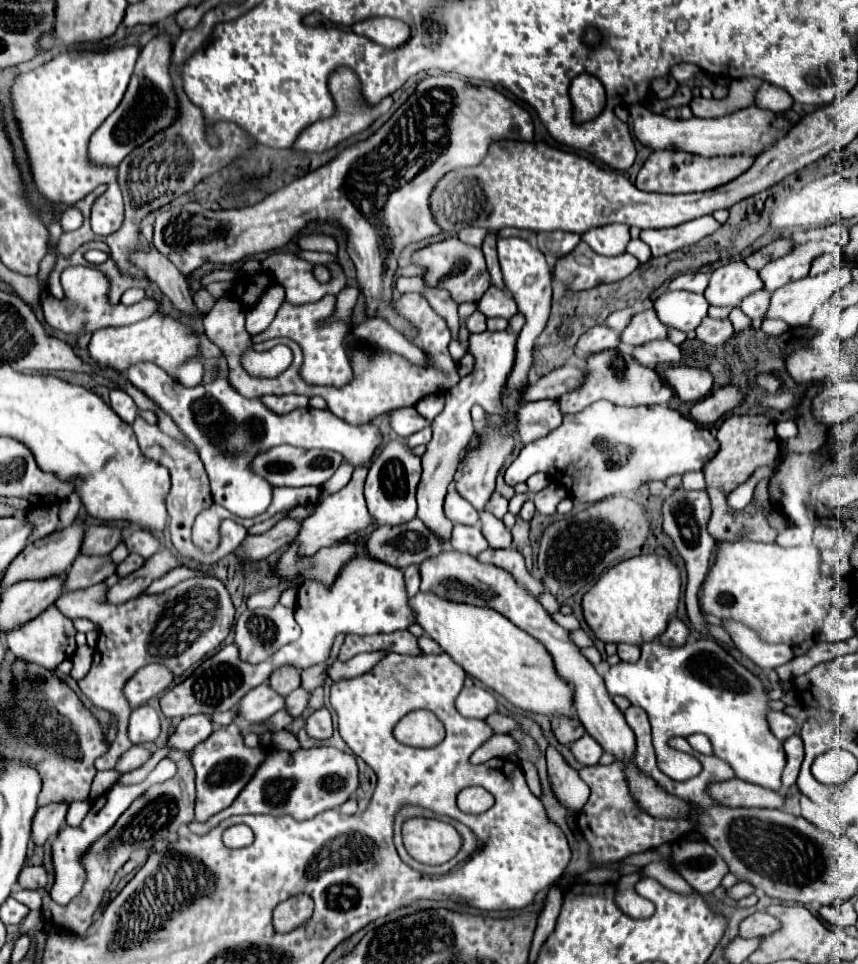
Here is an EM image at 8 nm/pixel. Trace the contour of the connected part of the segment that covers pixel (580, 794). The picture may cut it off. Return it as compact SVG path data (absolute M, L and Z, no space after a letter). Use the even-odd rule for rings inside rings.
M547 747L547 771L559 801L573 813L579 813L589 799L589 787L579 779L577 769L573 769L565 757L555 749Z

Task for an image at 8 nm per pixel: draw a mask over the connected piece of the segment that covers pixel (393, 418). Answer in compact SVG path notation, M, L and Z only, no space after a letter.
M405 407L405 409L393 409L389 413L389 425L391 429L399 435L399 437L409 437L417 431L421 431L423 427L429 425L427 419L423 419L415 407Z

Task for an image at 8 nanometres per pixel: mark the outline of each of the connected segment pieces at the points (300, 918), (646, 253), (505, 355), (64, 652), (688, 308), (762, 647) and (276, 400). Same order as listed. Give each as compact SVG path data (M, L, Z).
M295 895L279 903L273 911L273 925L277 931L291 931L299 927L313 913L313 901L309 895Z
M631 239L631 241L627 243L627 253L635 255L635 257L639 259L639 263L645 263L645 261L651 257L649 247L647 247L641 239Z
M483 331L469 336L469 353L475 357L475 367L473 371L463 377L453 389L447 391L445 397L445 409L441 415L435 417L433 423L433 439L427 445L427 453L421 457L423 459L423 475L421 483L417 487L417 517L427 525L429 531L435 531L439 535L439 541L447 547L451 539L451 527L453 523L443 515L443 499L447 495L447 487L453 481L453 475L459 465L461 451L473 437L475 429L471 423L471 407L481 405L489 415L505 415L505 409L501 405L501 397L511 373L511 367L515 365L515 343L517 337L509 331L493 333L493 331Z
M51 605L41 615L27 621L25 625L15 627L11 631L5 631L3 639L5 639L5 645L9 647L9 651L13 651L19 659L25 659L29 663L37 663L37 665L53 671L61 661L73 657L75 635L77 635L77 629L75 629L73 621L67 619L55 605Z
M667 291L655 301L657 317L679 331L697 329L699 323L707 317L709 303L701 293L691 291Z
M721 619L721 627L731 635L735 647L761 669L775 669L793 659L793 649L789 645L767 643L759 639L759 633L751 631L751 627L747 627L745 623Z
M265 395L261 397L261 401L275 413L279 415L285 415L285 413L291 413L293 409L299 409L299 407L307 407L307 397L303 395Z

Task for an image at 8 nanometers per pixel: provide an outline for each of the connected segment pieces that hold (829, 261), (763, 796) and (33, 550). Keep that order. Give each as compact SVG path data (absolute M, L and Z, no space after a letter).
M821 255L821 257L817 257L817 259L811 263L811 273L809 273L809 275L825 273L825 271L829 271L829 269L835 267L835 265L837 265L837 257L833 257L833 255Z
M741 779L715 783L711 795L727 807L759 807L759 809L781 809L787 805L787 797L781 791L771 791Z
M79 519L65 529L59 529L35 543L29 543L23 549L23 555L19 555L3 573L3 589L7 589L9 585L13 585L17 581L25 581L25 579L47 579L53 575L63 575L63 571L67 571L71 567L71 563L81 555L85 529L87 529L87 525Z

